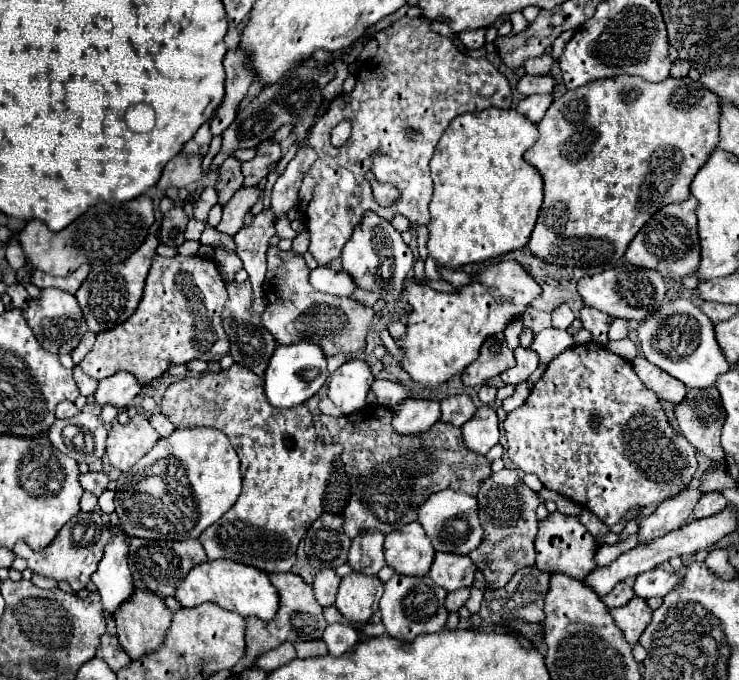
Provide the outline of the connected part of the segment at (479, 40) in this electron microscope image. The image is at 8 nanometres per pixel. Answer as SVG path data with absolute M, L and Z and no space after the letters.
M468 29L460 33L460 39L468 49L480 49L484 45L484 33L486 29Z

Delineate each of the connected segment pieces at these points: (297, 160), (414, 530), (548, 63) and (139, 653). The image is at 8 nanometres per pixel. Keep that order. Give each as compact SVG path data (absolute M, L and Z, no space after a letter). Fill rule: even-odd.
M302 143L296 157L288 163L284 173L274 183L274 187L272 187L272 205L270 207L276 215L276 219L286 215L296 205L296 193L298 193L300 181L302 181L304 173L308 171L308 167L312 165L314 159L316 159L316 153L306 143Z
M412 521L402 529L386 535L384 557L386 565L390 565L396 573L420 577L430 571L430 565L434 561L434 549L422 525L418 521Z
M542 55L542 57L532 57L524 63L524 69L528 75L548 75L550 67L552 67L554 59L550 55Z
M138 591L132 595L132 601L120 609L120 617L116 617L116 627L118 627L118 641L122 649L128 653L132 661L138 661L150 653L154 653L166 639L166 633L172 623L172 613L166 609L164 599L156 597L154 593L144 593Z

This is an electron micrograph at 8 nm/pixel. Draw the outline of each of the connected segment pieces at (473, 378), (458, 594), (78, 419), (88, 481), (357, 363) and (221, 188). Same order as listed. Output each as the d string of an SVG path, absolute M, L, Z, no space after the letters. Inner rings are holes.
M496 333L484 341L478 359L472 365L468 365L468 369L464 369L462 381L466 387L476 387L510 369L512 365L514 353L508 349L504 333Z
M464 587L464 589L460 589L460 591L452 591L452 593L448 593L448 597L446 597L446 607L448 607L450 611L458 611L458 609L466 603L468 597L470 597L470 587Z
M80 411L68 421L56 419L48 429L48 439L56 449L86 465L104 455L106 435L102 419L90 411Z
M100 471L100 473L84 473L80 475L80 485L86 489L86 491L92 491L94 495L100 495L104 489L108 489L108 483L110 483L110 477L108 473Z
M350 359L330 375L328 397L344 413L350 415L366 407L366 397L374 377L362 359Z
M228 157L220 167L220 181L216 185L218 191L218 203L224 205L230 201L230 197L244 185L242 175L242 161L236 157Z

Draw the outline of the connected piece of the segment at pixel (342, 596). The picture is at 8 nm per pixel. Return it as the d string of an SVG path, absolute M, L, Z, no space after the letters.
M352 571L342 577L334 605L350 623L366 623L372 610L378 610L383 592L384 587L378 577Z

